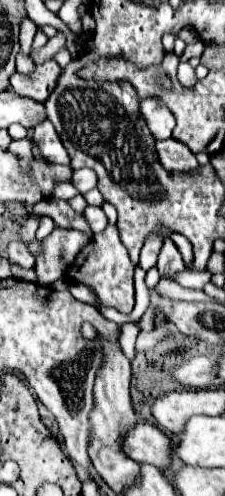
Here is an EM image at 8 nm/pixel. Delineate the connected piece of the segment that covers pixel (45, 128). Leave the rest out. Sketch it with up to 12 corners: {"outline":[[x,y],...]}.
{"outline":[[36,124],[32,140],[52,164],[70,164],[54,126]]}

